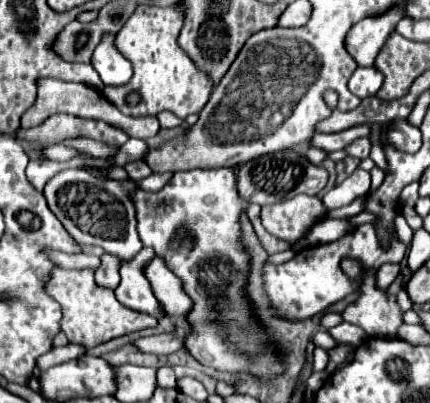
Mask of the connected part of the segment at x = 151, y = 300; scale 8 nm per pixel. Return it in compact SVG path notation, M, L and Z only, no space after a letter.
M143 247L131 261L121 265L120 296L116 298L129 309L143 311L157 319L163 319L167 315L165 311L161 311L161 303L157 303L157 297L149 287L149 279L145 279L145 266L153 257L154 250Z

